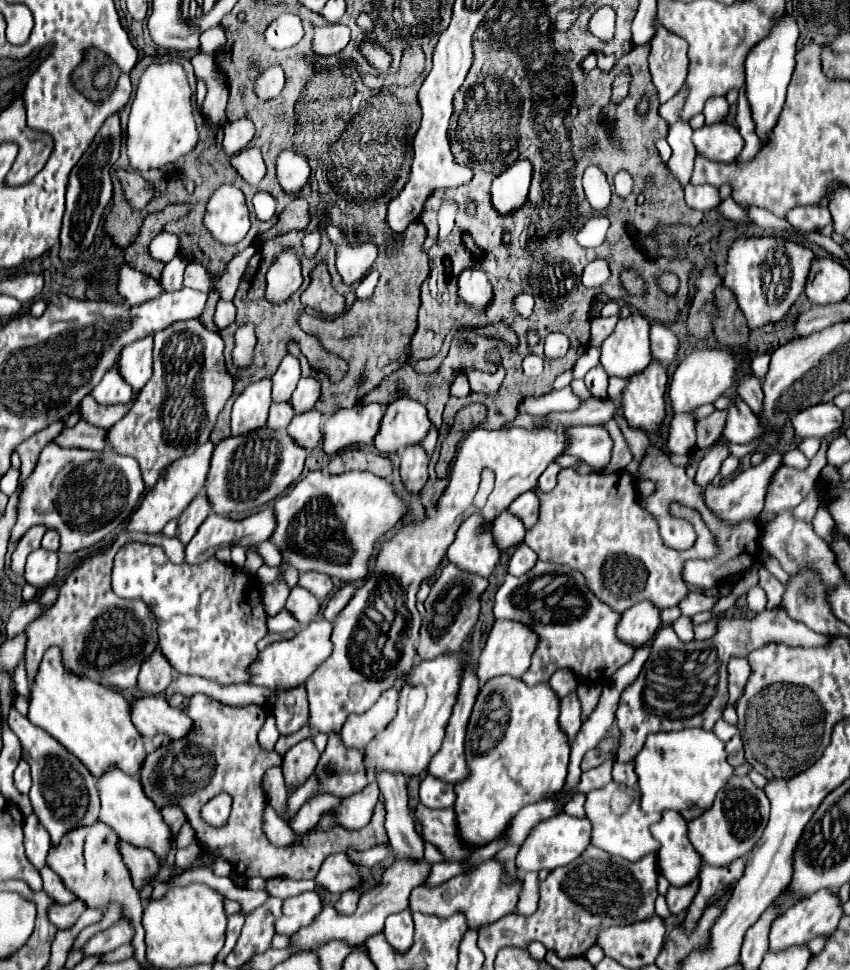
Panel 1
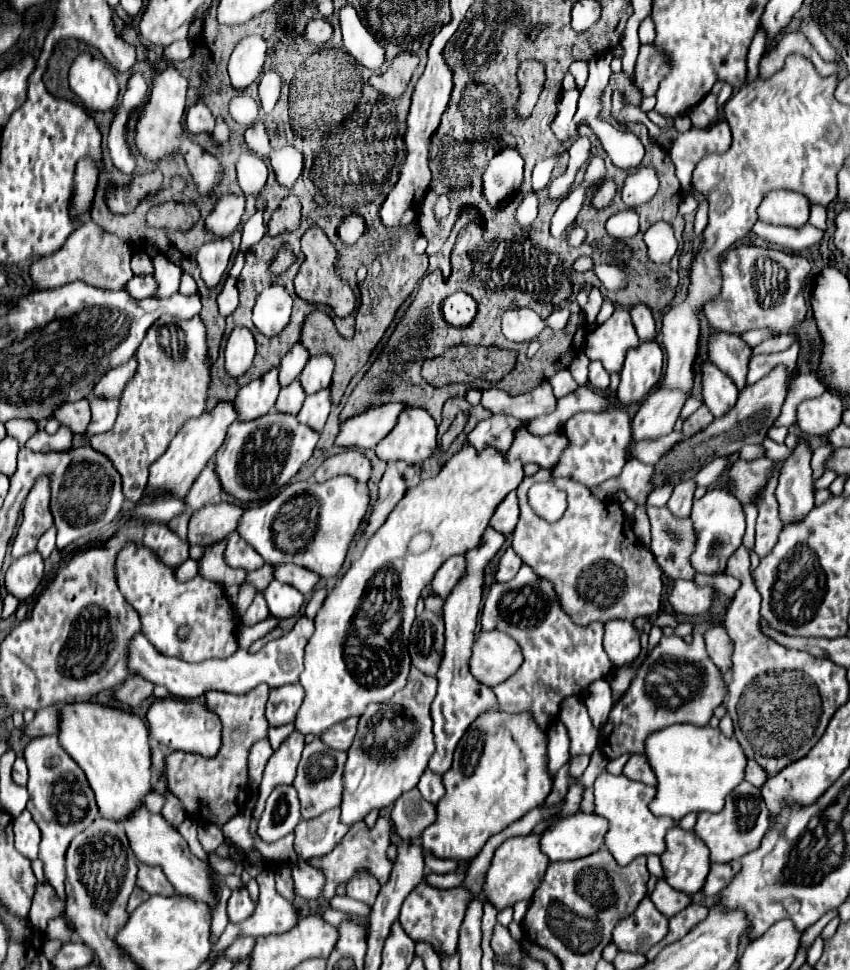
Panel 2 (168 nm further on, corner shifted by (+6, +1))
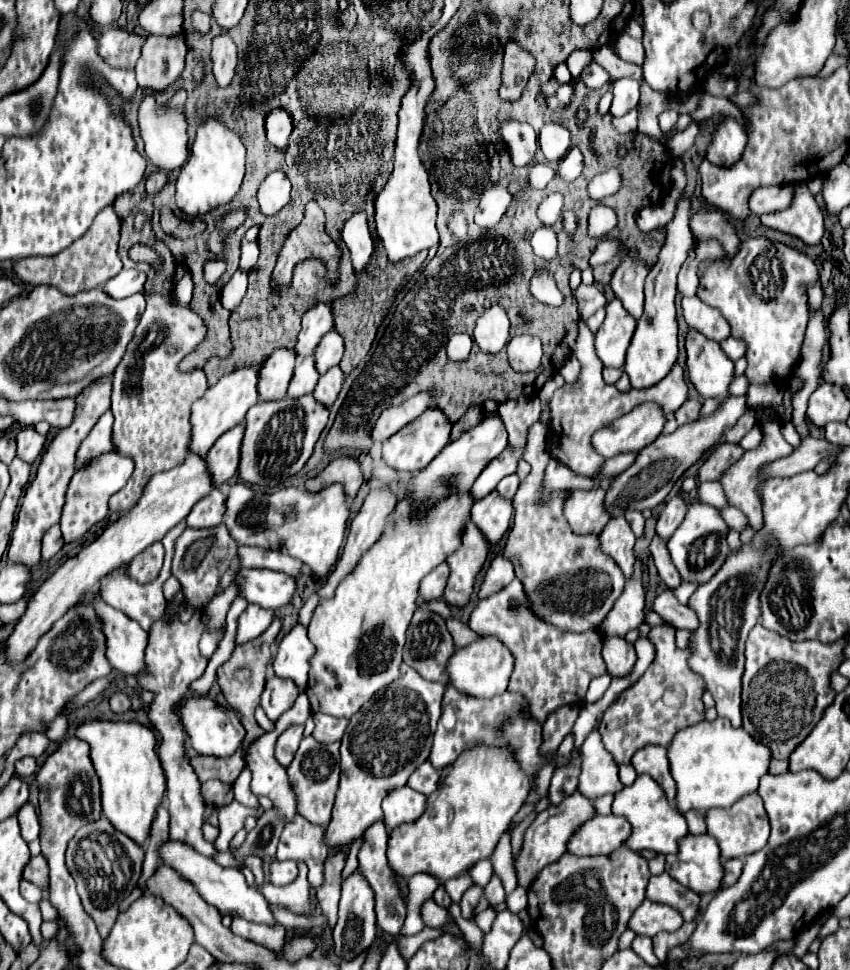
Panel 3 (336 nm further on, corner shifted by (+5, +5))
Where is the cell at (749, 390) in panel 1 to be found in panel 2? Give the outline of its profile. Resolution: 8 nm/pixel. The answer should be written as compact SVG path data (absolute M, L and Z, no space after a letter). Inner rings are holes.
M711 327L709 333L709 359L731 379L739 389L745 387L747 363L751 357L751 347L743 343L739 335L731 335L725 331L715 331Z

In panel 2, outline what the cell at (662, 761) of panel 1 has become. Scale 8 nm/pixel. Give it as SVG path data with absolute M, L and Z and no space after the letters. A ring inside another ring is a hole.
M687 723L657 731L647 737L645 755L659 779L657 795L649 805L651 813L657 817L671 817L679 821L687 813L719 813L733 787L745 781L747 757L743 747L735 737L725 737L719 729L709 725L695 727Z

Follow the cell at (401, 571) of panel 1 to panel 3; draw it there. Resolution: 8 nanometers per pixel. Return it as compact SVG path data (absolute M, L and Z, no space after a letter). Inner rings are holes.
M452 491L446 499L428 505L424 515L414 511L414 503L410 503L410 499L398 501L392 513L392 523L386 525L378 543L362 555L358 567L338 585L334 597L324 599L316 607L308 625L308 639L314 643L316 653L310 659L310 681L304 689L310 699L312 715L326 713L332 717L352 717L362 707L362 703L372 699L376 691L388 687L388 683L400 677L406 629L414 611L418 609L418 585L424 575L432 571L432 567L444 563L448 555L460 547L466 523L472 517L472 505L474 499L470 491Z

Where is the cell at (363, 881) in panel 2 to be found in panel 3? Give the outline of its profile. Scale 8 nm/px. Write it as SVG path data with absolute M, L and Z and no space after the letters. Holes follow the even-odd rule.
M382 821L374 823L372 827L366 829L364 833L364 845L358 853L358 873L368 881L370 889L374 891L376 899L376 917L380 919L380 929L394 939L400 939L400 931L406 919L406 905L404 899L400 899L400 891L396 891L396 877L394 871L388 867L386 859L386 843L388 843L388 831Z

